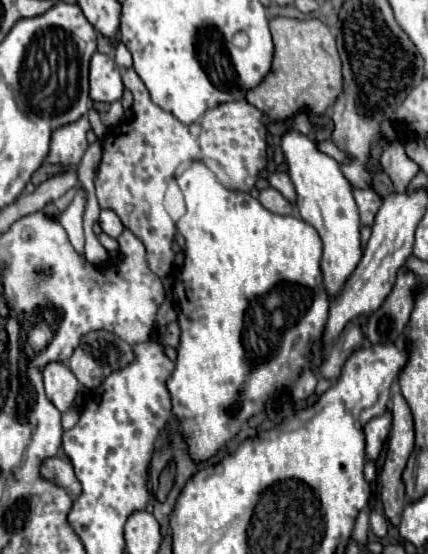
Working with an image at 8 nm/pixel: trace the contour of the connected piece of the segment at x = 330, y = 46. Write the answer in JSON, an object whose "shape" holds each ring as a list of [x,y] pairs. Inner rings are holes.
{"shape":[[[272,18],[270,32],[276,46],[272,72],[258,88],[248,92],[246,100],[274,122],[284,122],[302,110],[322,116],[342,92],[342,62],[330,28],[320,20]]]}

